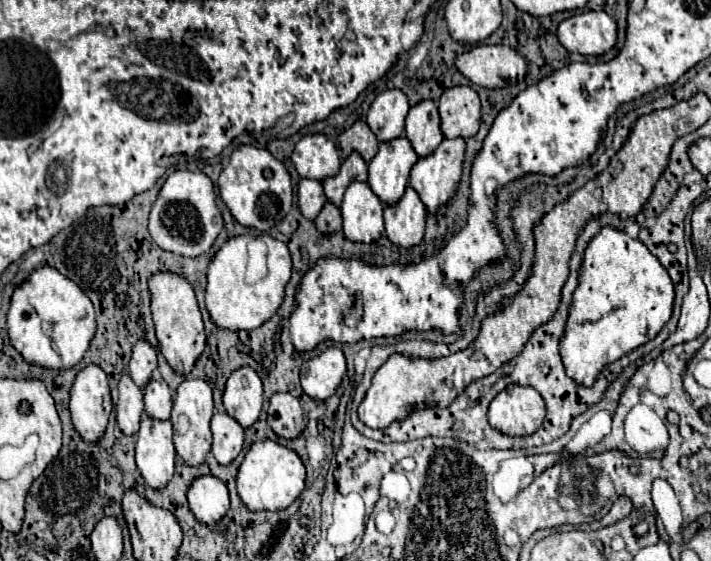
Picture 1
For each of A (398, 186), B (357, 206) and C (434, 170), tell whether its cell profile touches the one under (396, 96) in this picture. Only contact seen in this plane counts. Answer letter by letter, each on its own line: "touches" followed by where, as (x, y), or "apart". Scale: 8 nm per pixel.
A: touches (392, 138)
B: apart
C: apart

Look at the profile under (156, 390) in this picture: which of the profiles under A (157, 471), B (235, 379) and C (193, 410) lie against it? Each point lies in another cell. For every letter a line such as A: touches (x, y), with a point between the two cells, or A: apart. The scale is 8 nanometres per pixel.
A: touches (156, 417)
B: apart
C: touches (172, 406)

